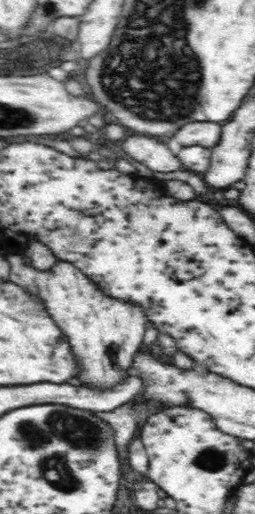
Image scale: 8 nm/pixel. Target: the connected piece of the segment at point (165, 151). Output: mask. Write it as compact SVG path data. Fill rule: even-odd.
M132 134L122 140L122 149L128 152L134 160L142 162L150 170L160 170L160 172L172 172L172 170L182 170L180 158L158 138L146 136L146 134Z

